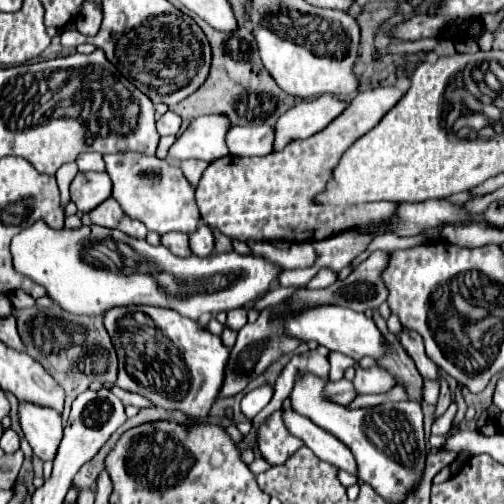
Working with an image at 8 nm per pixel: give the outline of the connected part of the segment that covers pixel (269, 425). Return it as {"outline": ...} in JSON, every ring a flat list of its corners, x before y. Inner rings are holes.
{"outline":[[278,410,260,428,258,444,260,444,258,448,260,448,262,458,268,460,270,466,280,466,280,464,284,464,302,446,302,440,294,438,286,430,286,426,282,422,282,410]]}

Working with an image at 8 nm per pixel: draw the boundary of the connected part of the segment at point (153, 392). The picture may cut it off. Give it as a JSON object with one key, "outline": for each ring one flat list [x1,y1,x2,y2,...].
{"outline":[[156,306,110,308,110,312,104,314,104,326,118,354,118,378,116,378,118,388,142,394,154,406,166,410,182,410,190,422,204,422,208,418,210,408,222,388,224,368,230,356,230,350,222,344,220,336,214,336,208,330,200,328,196,320,190,320,174,310]]}

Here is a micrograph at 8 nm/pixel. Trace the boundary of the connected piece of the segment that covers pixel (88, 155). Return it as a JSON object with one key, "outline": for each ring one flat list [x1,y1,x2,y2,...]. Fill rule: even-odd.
{"outline":[[84,152,84,154,80,154,76,164,78,164,80,172,90,172,90,170,104,172,104,160,102,160,102,154,98,154,98,152]]}

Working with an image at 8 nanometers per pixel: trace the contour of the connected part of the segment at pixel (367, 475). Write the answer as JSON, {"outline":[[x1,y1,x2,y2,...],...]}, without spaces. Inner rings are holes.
{"outline":[[302,372,290,394,292,408,302,416,310,418,320,428,342,440,354,454,358,466,358,478,370,484,382,498,402,502,410,490,418,486,424,472,426,442,422,428,422,408,414,400,406,402,384,402,374,408,346,408,334,404,324,388,328,380]]}

